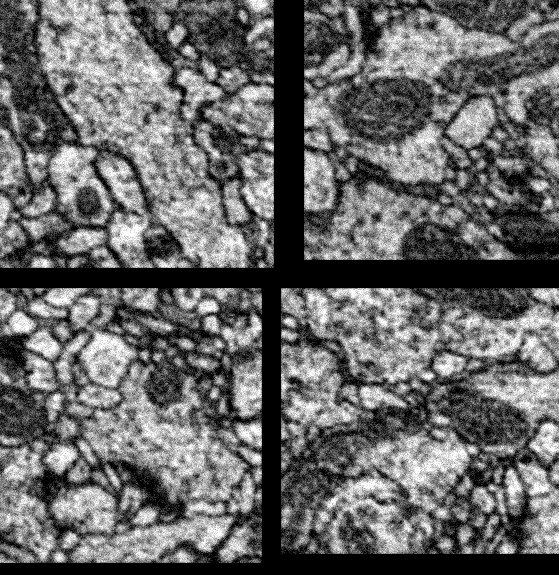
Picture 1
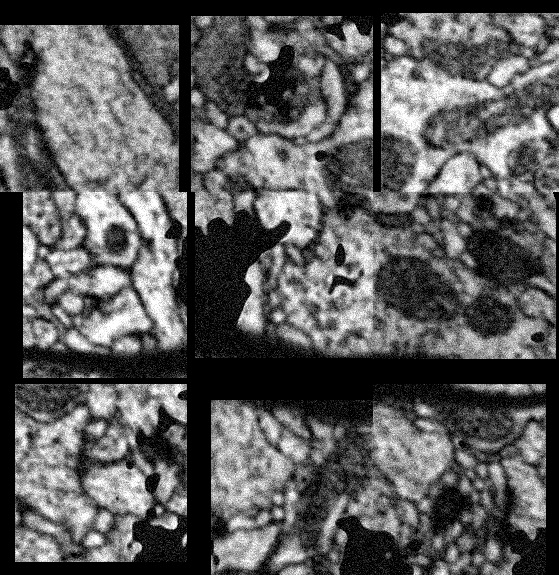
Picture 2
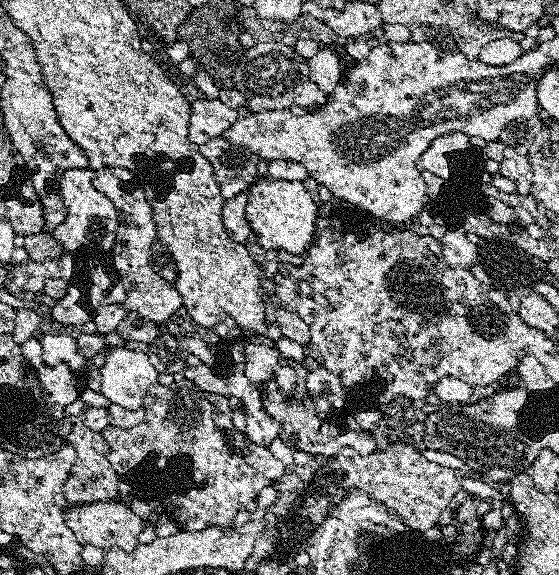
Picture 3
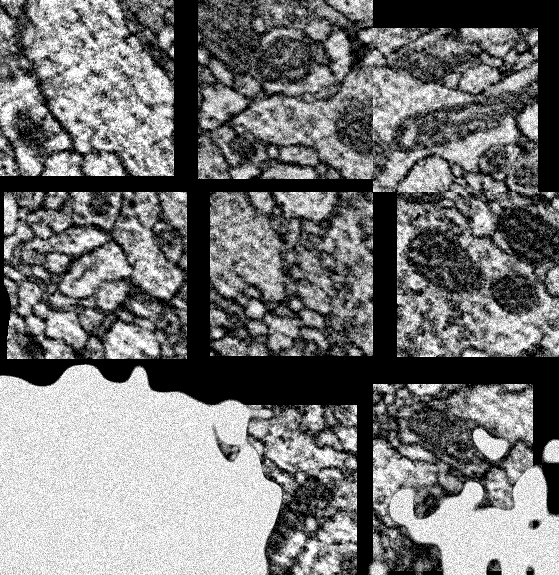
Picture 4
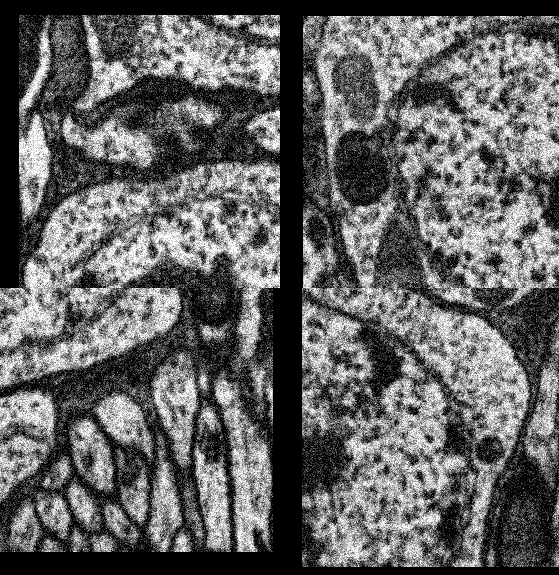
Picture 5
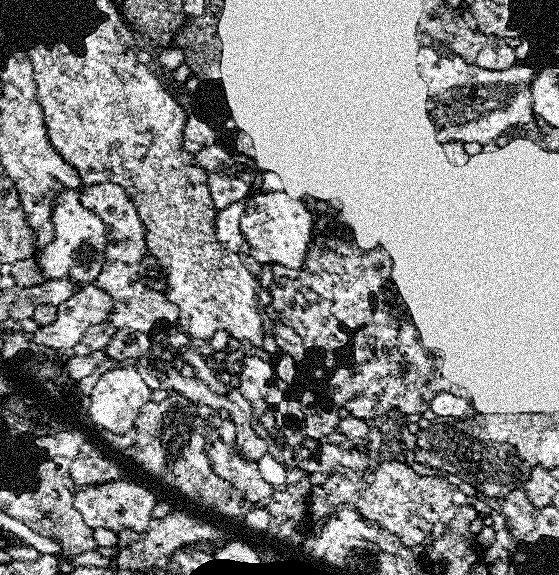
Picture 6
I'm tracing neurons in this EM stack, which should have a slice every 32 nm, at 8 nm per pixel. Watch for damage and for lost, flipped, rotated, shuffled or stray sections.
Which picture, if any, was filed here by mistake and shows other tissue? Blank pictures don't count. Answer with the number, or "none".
5

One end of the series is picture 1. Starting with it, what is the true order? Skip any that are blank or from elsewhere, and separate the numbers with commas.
1, 2, 4, 3, 6

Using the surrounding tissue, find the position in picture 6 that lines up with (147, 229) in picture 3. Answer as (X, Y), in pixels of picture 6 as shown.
(138, 245)

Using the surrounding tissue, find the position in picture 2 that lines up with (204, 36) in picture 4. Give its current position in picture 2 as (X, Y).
(197, 78)

